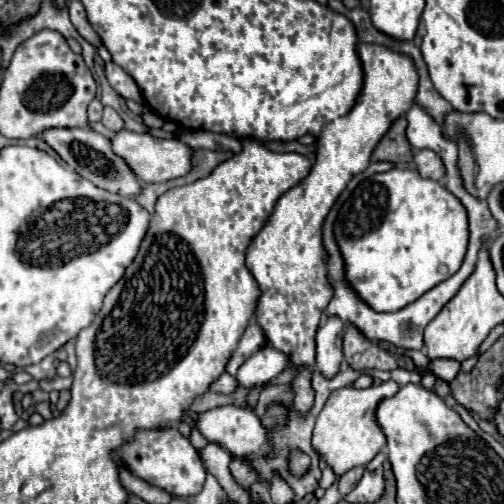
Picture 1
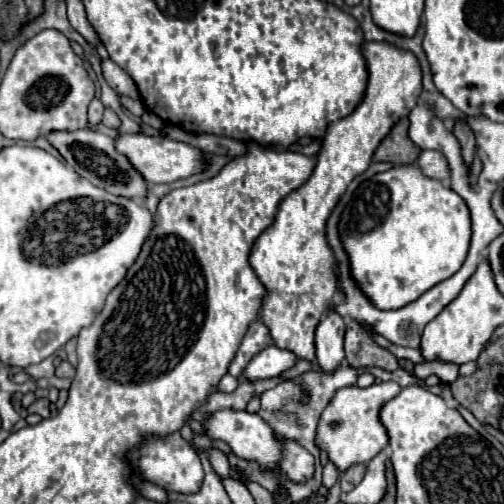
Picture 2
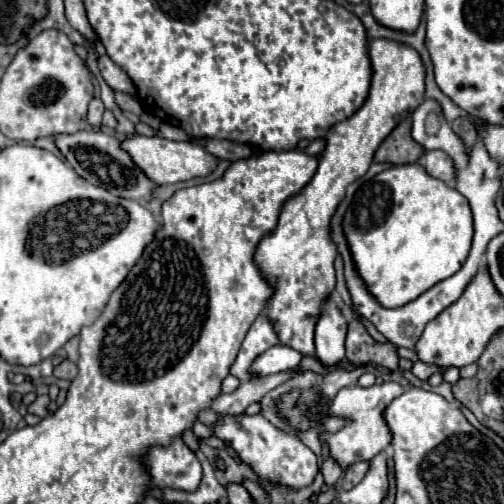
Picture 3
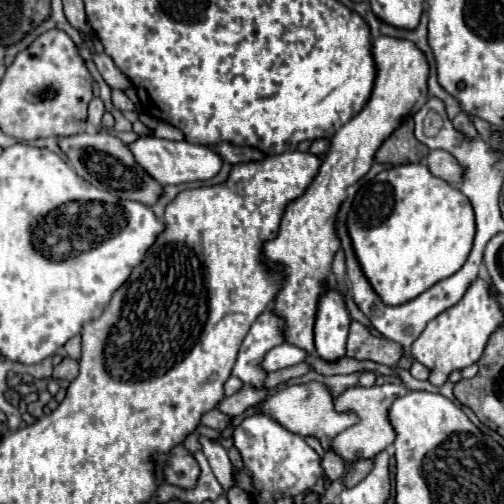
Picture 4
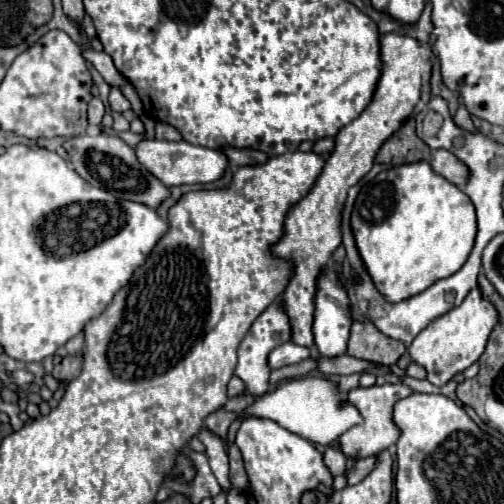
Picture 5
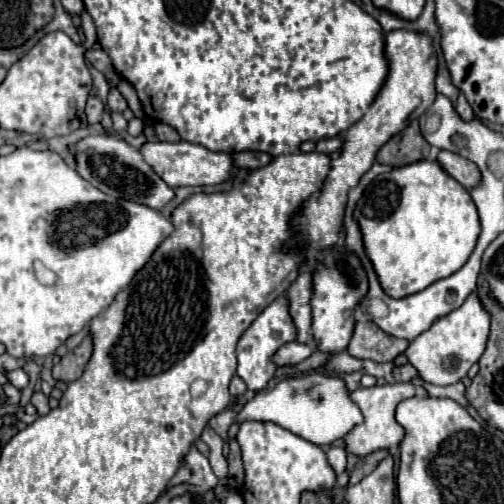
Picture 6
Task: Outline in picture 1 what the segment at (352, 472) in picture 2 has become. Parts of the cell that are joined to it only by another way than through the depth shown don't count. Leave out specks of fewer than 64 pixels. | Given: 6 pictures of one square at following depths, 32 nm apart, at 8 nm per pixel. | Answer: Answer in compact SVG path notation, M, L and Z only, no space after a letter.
M356 466L356 468L350 468L346 474L342 474L338 478L338 488L340 488L340 494L348 494L362 478L364 474L364 468L362 466Z

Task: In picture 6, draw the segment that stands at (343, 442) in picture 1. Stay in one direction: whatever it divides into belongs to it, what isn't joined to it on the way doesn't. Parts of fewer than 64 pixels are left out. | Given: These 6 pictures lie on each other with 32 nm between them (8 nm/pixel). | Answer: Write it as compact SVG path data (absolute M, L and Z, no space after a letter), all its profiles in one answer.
M396 382L396 384L384 384L384 386L374 386L374 388L360 388L356 392L352 392L352 400L360 406L362 414L364 414L364 424L356 426L344 440L346 440L346 450L352 454L370 454L382 448L390 448L396 446L402 436L404 436L404 428L398 424L398 420L394 418L396 414L396 406L402 400L414 398L414 396L428 396L428 392L412 382Z

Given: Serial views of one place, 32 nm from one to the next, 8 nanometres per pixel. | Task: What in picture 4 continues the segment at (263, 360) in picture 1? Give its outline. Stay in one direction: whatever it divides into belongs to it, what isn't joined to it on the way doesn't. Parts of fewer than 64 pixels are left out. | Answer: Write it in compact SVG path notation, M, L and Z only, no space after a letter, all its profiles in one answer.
M284 342L284 344L272 348L272 350L266 354L266 358L264 358L264 362L262 362L262 368L264 368L266 372L276 372L276 370L282 370L282 368L300 364L306 356L308 356L306 350Z

